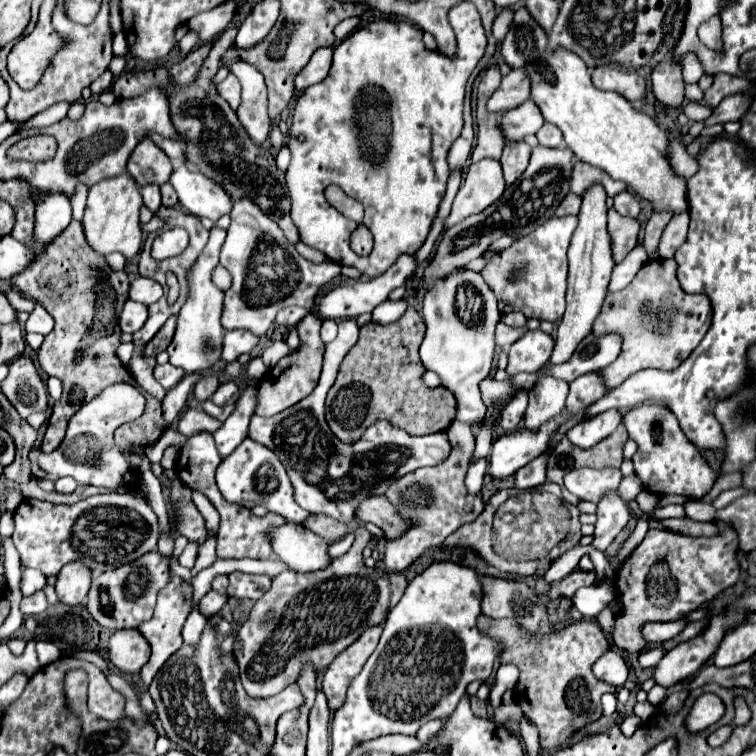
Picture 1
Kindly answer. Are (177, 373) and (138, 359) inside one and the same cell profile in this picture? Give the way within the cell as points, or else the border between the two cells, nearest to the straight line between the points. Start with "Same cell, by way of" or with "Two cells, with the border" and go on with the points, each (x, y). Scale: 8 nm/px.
Two cells, with the border (157, 365), (154, 368), (154, 378), (162, 385), (162, 388), (164, 388), (164, 390), (167, 391)

